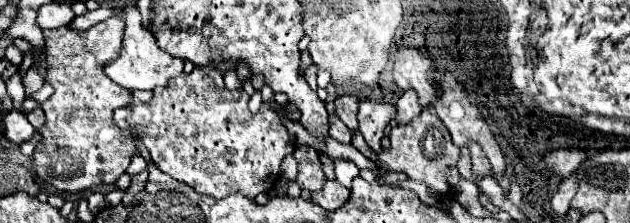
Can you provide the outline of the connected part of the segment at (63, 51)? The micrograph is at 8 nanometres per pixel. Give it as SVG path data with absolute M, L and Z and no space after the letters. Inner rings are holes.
M118 16L100 22L86 32L74 32L70 28L44 30L48 84L54 86L54 94L46 102L42 102L42 110L46 112L46 124L38 130L42 134L42 140L34 152L34 172L38 180L52 184L56 190L84 192L96 184L112 184L128 170L130 160L138 150L134 144L134 140L138 138L136 130L134 128L122 130L112 120L116 108L124 108L132 102L132 92L120 88L104 74L104 66L112 62L120 52L122 36L124 36L124 20Z

